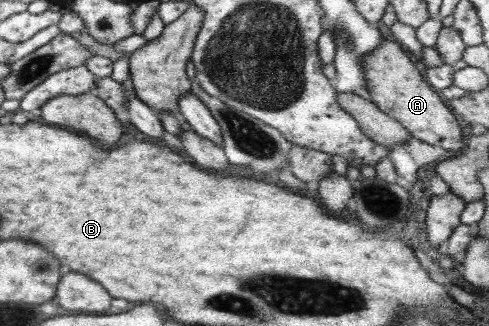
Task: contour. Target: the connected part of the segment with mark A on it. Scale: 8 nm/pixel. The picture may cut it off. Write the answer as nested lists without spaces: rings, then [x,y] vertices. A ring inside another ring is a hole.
[[[383,37],[380,45],[372,53],[366,53],[366,57],[362,59],[362,72],[372,102],[384,114],[404,126],[414,138],[454,153],[464,148],[462,130],[450,106],[447,106],[440,93],[424,80],[396,40]]]

